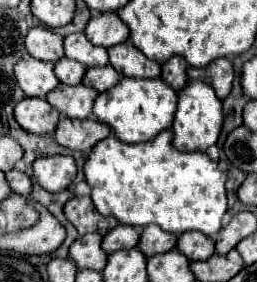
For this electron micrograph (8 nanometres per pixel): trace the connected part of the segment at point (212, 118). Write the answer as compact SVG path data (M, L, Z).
M190 80L186 88L178 94L178 110L174 116L174 146L182 152L194 152L194 150L206 150L208 146L218 142L218 136L222 132L224 124L224 112L222 102L216 98L212 86L200 80Z

